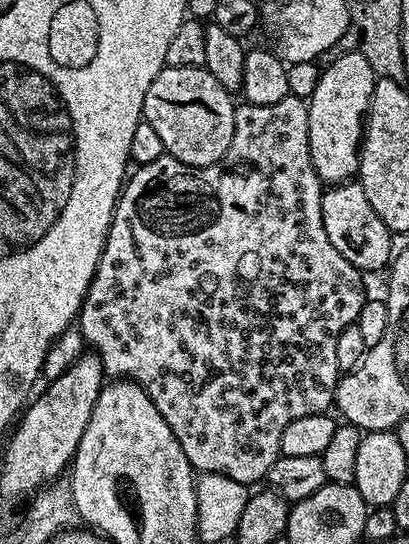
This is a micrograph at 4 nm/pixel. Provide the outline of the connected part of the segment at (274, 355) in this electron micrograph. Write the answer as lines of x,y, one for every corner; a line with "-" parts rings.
294,96
277,100
277,104
236,105
233,140
221,160
208,166
190,166
176,158
162,156
152,163
139,166
136,174
134,171
126,179
115,204
107,242
77,319
83,341
98,354
104,375
115,380
134,380
145,388
149,400
153,400
153,404
157,404
157,412
165,416
165,424
169,424
173,436
177,436
177,444
181,444
196,471
224,474
234,482
244,484
252,484
258,478
259,481
266,479
269,468
273,468
281,456
281,436
293,420
332,409
335,386
341,377
337,364
337,336
341,336
347,326
358,323
365,301
364,275
353,268
353,264
349,264
349,260
345,260
345,256
329,244
329,236
325,236
321,216
325,186
319,181
309,152
307,108
308,103
304,99

